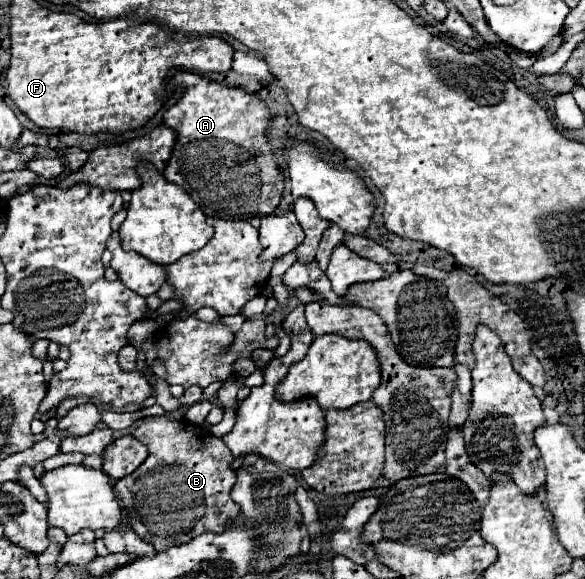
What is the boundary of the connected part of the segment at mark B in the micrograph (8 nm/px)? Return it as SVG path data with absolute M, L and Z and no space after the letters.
M167 416L143 418L143 422L137 426L133 434L139 442L143 442L149 448L149 458L131 476L117 480L115 490L123 508L127 510L127 516L131 518L131 528L135 530L135 534L155 544L157 552L165 552L171 546L187 544L203 532L225 532L237 518L239 506L231 500L231 490L237 482L237 476L231 470L235 458L223 444L223 440L215 438L203 426L195 426L191 422Z

